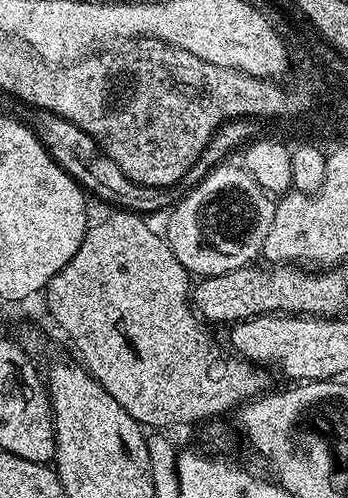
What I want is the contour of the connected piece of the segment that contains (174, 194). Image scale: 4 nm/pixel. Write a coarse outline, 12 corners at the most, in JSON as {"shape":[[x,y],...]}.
{"shape":[[36,110],[30,126],[60,167],[116,208],[163,211],[181,198],[178,186],[143,187],[103,171],[99,155],[67,156],[69,124]]}

